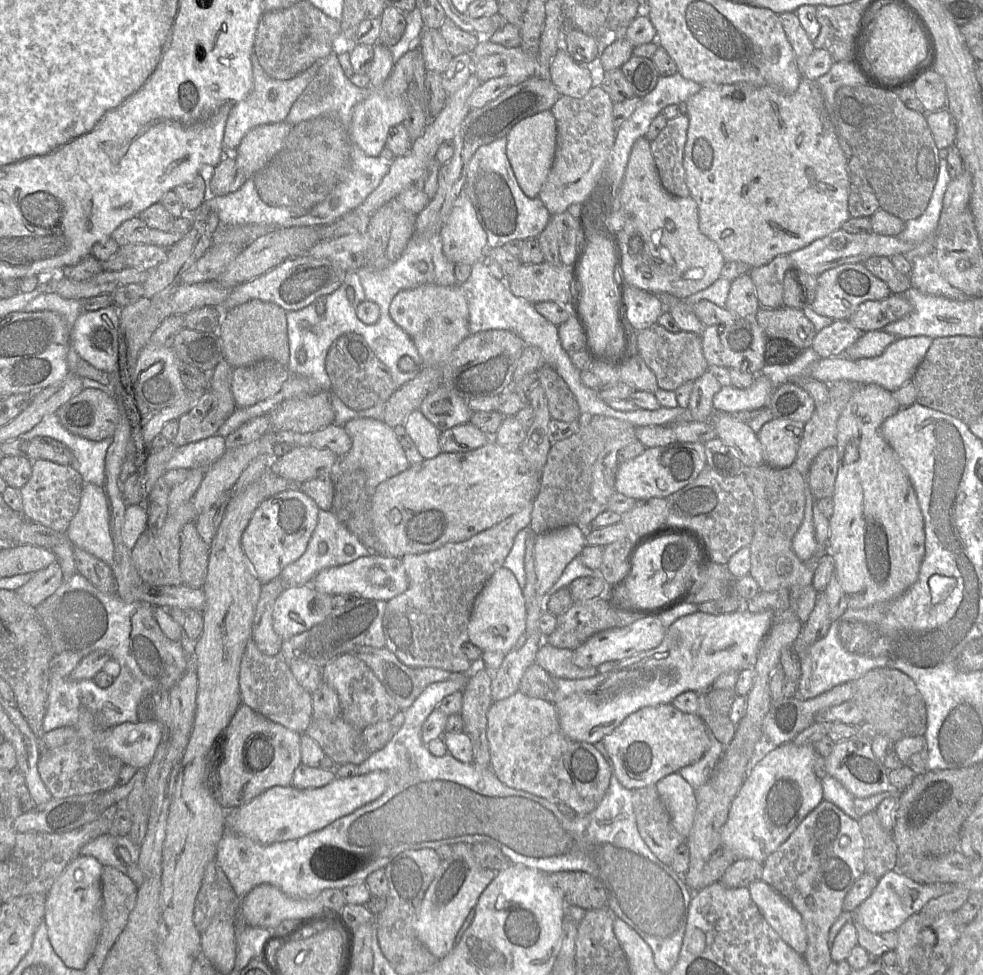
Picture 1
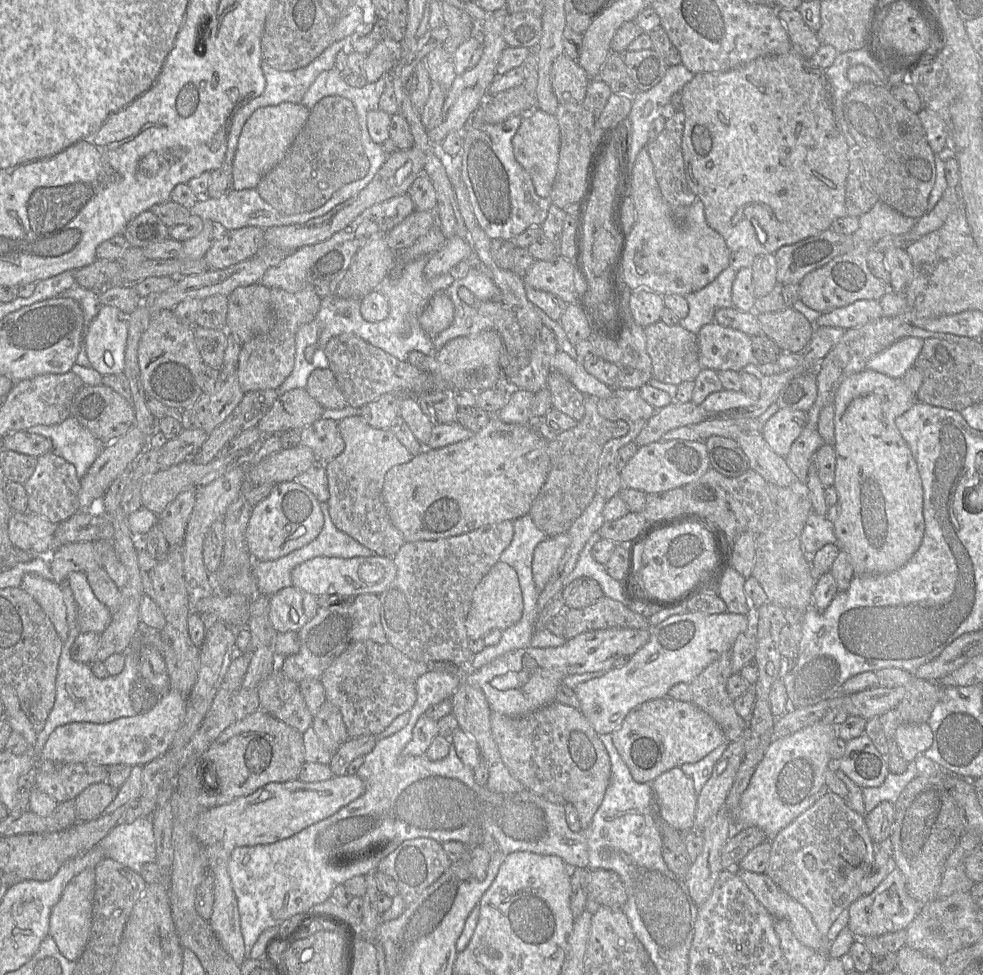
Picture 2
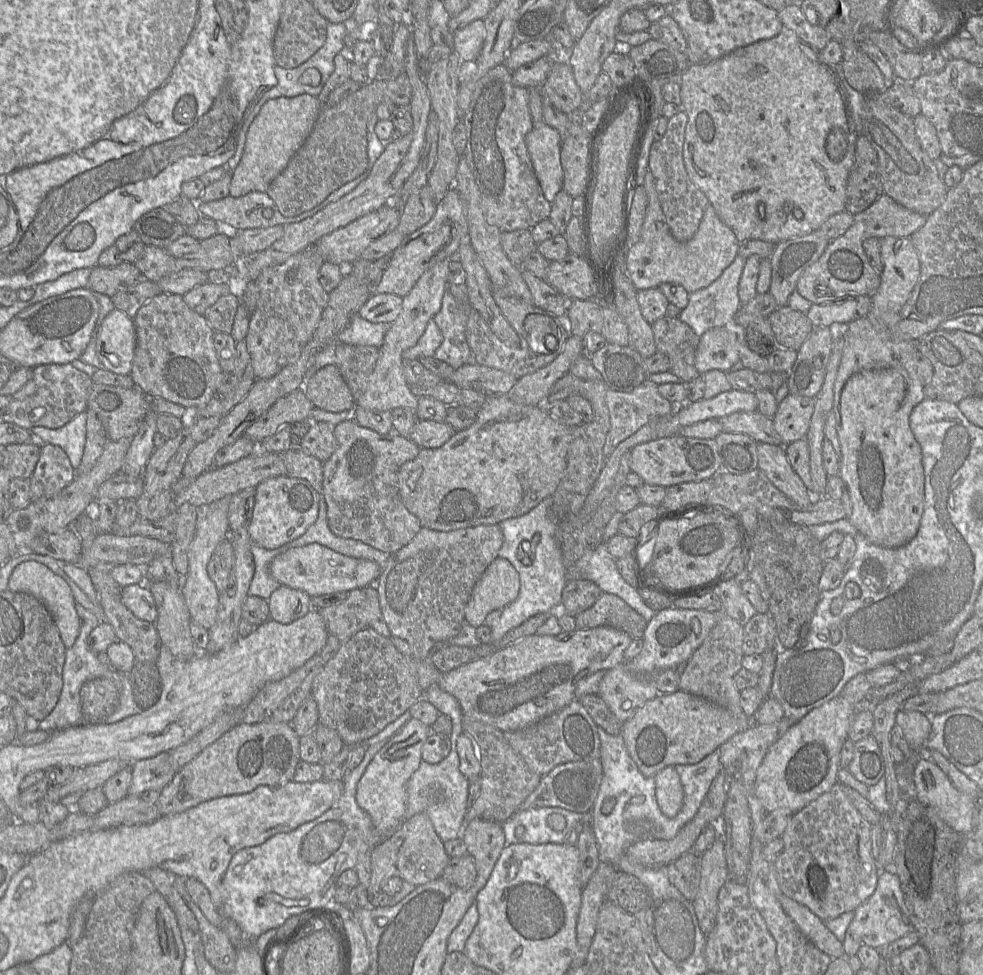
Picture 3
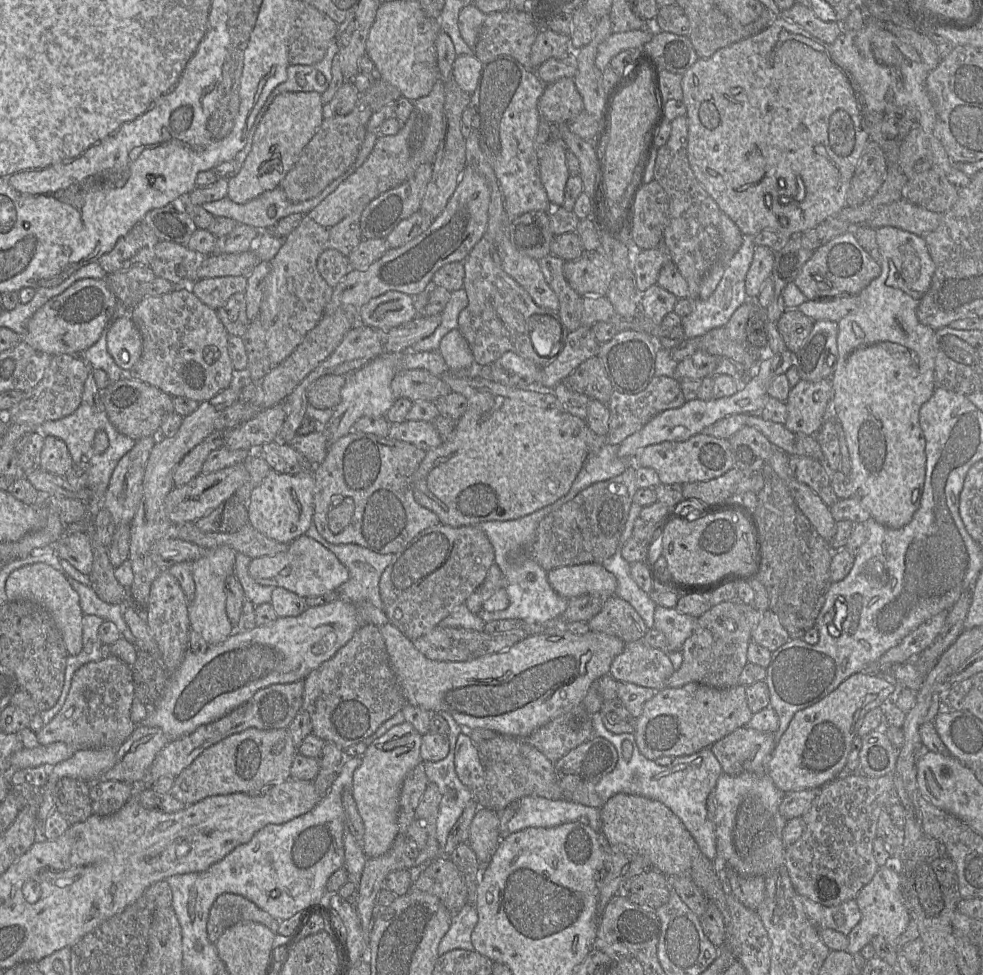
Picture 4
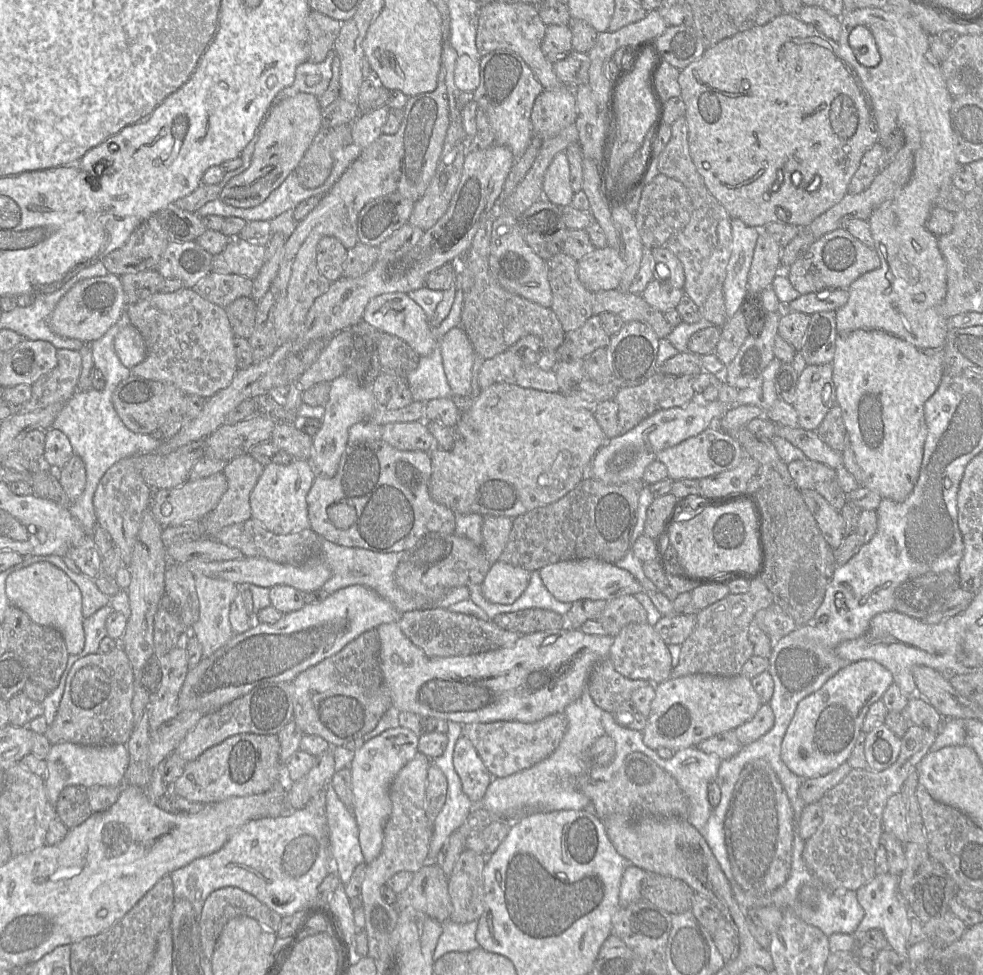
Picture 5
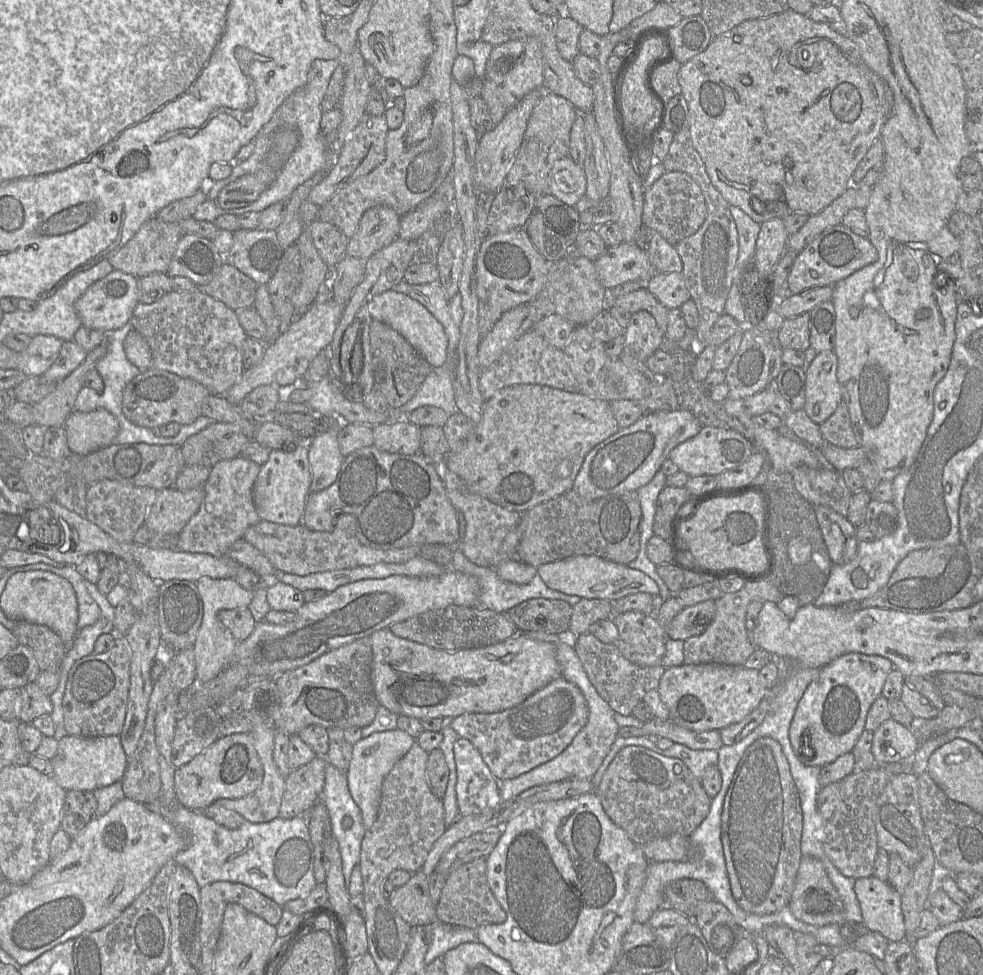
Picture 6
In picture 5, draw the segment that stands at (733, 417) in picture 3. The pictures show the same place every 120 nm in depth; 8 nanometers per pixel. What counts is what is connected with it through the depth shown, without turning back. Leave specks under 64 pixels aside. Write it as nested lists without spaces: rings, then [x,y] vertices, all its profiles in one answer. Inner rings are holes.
[[[776,424],[775,436],[780,436],[799,448],[809,460],[823,463],[835,470],[843,466],[842,452],[829,447],[814,430]]]

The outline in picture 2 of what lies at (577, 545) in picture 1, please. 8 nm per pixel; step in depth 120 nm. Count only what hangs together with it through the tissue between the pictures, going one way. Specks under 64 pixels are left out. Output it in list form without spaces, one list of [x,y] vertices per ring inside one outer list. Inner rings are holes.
[[[561,533],[541,541],[535,547],[532,575],[539,592],[544,589],[548,580],[556,571],[569,543],[570,539],[567,533]]]

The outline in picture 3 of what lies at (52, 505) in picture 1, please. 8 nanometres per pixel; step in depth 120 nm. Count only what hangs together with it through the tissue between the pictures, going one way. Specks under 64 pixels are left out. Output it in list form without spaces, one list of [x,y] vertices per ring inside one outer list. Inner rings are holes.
[[[41,444],[39,460],[29,478],[32,499],[48,499],[57,495],[75,477],[76,470],[61,447]]]

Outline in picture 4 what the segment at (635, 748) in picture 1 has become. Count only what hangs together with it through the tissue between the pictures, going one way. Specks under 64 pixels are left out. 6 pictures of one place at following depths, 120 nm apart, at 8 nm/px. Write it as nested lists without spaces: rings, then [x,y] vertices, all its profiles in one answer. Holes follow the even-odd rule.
[[[691,682],[678,688],[667,686],[657,691],[650,700],[645,702],[641,715],[636,719],[633,734],[641,754],[654,761],[663,756],[691,755],[703,748],[710,748],[715,742],[737,728],[746,726],[753,713],[748,707],[745,689],[746,686],[740,683],[720,689]]]

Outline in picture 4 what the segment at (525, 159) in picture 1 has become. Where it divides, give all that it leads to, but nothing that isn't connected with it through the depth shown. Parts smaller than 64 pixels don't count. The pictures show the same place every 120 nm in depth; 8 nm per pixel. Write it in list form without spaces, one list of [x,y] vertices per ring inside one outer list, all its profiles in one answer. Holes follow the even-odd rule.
[[[550,139],[538,148],[541,183],[553,207],[564,202],[565,186],[570,176],[566,162],[566,150],[561,140]]]

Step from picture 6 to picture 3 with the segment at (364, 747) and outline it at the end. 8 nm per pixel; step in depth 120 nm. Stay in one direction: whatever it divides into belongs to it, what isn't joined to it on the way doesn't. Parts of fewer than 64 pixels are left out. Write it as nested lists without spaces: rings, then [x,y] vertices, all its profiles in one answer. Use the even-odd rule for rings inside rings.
[[[411,718],[376,753],[357,784],[356,801],[369,814],[382,840],[390,838],[405,820],[406,786],[422,762],[422,747],[430,732],[430,727]]]

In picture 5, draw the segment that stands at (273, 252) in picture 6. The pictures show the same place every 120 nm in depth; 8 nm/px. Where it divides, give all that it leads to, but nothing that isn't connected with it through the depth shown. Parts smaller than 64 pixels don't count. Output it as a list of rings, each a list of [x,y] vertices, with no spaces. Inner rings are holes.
[[[230,238],[225,249],[213,256],[212,272],[242,275],[255,279],[264,263],[266,245]]]

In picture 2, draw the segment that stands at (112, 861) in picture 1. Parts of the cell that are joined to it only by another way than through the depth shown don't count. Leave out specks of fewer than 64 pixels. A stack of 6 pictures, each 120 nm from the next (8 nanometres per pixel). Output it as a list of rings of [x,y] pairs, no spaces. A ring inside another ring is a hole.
[[[151,816],[130,824],[119,823],[98,843],[105,858],[113,859],[140,873],[145,863],[156,862]]]

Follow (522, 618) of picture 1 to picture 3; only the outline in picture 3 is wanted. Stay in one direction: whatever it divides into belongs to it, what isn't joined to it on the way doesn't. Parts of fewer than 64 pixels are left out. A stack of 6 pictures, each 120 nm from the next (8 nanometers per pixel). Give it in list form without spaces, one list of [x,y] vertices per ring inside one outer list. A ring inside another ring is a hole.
[[[495,558],[474,585],[465,606],[465,620],[478,628],[493,610],[503,609],[519,594],[520,578],[505,558]]]

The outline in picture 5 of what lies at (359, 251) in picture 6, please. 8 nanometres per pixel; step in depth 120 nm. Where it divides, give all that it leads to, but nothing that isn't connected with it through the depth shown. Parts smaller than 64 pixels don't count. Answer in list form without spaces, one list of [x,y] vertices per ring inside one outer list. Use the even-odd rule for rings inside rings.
[[[391,193],[368,202],[357,220],[358,242],[379,247],[408,222],[415,202],[399,193]]]

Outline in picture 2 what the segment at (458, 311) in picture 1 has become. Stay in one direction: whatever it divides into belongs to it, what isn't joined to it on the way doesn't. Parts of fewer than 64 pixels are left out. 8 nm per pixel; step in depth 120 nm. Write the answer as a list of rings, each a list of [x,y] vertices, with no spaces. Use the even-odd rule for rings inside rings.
[[[446,292],[436,293],[418,318],[421,328],[433,339],[454,320],[455,307]]]

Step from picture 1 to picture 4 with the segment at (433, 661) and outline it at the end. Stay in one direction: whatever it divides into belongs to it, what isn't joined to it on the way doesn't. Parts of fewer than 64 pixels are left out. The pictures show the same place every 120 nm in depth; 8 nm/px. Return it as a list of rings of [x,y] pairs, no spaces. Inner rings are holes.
[[[439,523],[429,527],[396,553],[394,560],[383,571],[379,582],[382,610],[390,623],[407,638],[414,640],[433,630],[441,620],[463,604],[484,581],[493,563],[495,563],[493,547],[486,534],[477,526],[452,527]]]

